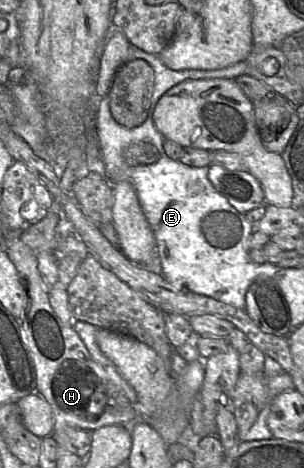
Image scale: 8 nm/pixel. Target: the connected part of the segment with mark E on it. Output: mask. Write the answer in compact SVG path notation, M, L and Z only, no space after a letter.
M133 46L131 47L131 60L135 59L148 62L154 71L155 81L151 105L146 121L140 127L127 129L113 119L109 96L101 99L95 121L96 136L104 163L104 176L111 185L128 181L135 189L141 209L155 235L162 275L174 288L210 297L239 309L245 309L246 293L254 281L252 273L262 271L262 267L268 265L267 262L256 264L249 258L249 239L254 232L254 227L244 214L235 210L227 199L216 191L208 179L208 167L189 167L180 161L170 159L165 154L164 138L156 129L153 116L159 99L179 83L186 80L235 79L239 75L246 74L247 63L242 61L217 70L172 70L162 63L159 55L146 53Z

